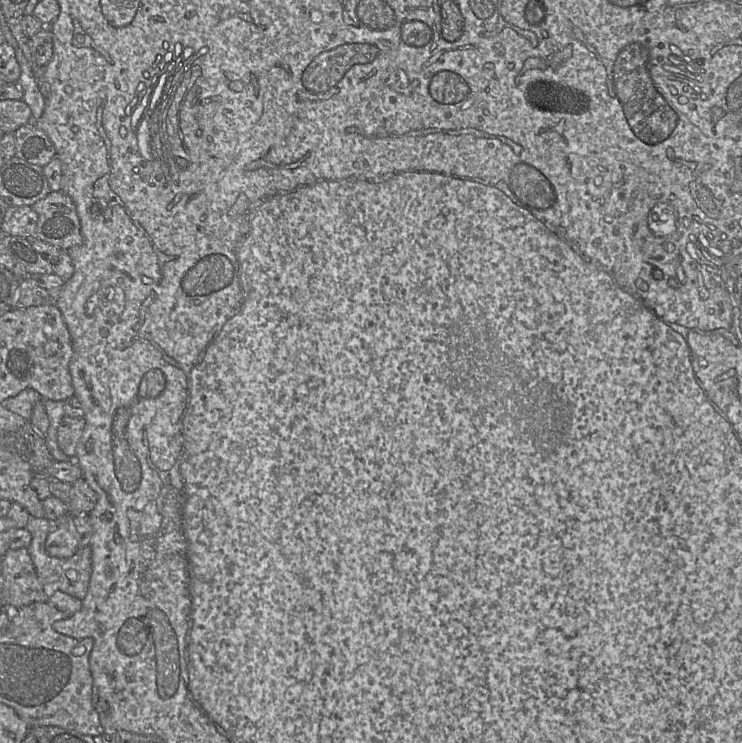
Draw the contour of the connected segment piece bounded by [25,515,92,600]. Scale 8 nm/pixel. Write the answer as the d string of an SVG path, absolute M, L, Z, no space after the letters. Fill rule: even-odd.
M29 516L27 525L25 528L31 534L31 543L28 546L28 552L36 569L36 574L43 585L44 591L48 597L50 597L55 591L61 590L71 596L82 600L88 590L91 566L92 566L92 554L90 546L79 547L75 554L69 558L56 558L47 554L45 549L46 538L52 529L53 523L48 519L36 518Z

